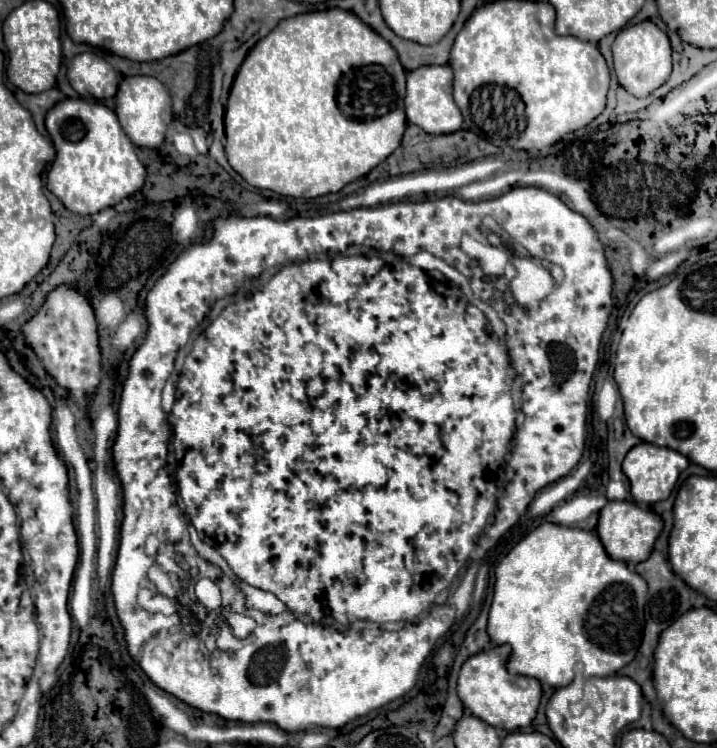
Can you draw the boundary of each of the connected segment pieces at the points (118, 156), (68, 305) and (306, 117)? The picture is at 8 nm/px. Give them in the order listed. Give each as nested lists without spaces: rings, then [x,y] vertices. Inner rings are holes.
[[[64,98],[48,112],[46,128],[56,148],[46,186],[68,210],[82,216],[96,214],[142,188],[146,168],[138,160],[136,148],[122,130],[114,110],[84,98]]]
[[[60,286],[52,290],[38,310],[38,314],[22,328],[28,346],[38,354],[46,372],[64,388],[68,388],[80,402],[88,402],[88,396],[96,392],[100,384],[100,346],[96,318],[86,296],[74,288]]]
[[[330,8],[282,20],[248,52],[234,78],[224,118],[230,166],[250,186],[266,188],[282,196],[316,198],[338,192],[358,176],[368,174],[400,146],[406,130],[400,88],[400,82],[406,82],[404,76],[406,70],[394,48],[352,12]],[[354,68],[358,68],[358,74],[366,74],[366,112],[360,110],[362,116],[358,120],[344,116],[336,104],[338,80]]]

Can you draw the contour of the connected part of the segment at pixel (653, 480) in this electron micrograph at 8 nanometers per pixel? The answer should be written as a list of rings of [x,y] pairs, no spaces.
[[[640,442],[626,454],[622,464],[622,472],[630,480],[630,492],[634,496],[634,502],[640,504],[640,506],[648,506],[648,504],[654,504],[654,502],[662,502],[670,496],[670,492],[676,486],[680,472],[686,466],[688,466],[688,458],[682,456],[680,452]]]

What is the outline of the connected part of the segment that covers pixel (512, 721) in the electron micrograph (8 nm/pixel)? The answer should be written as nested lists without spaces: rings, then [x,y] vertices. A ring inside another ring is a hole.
[[[494,646],[490,650],[482,650],[474,656],[470,656],[458,676],[458,696],[462,704],[480,720],[488,722],[494,728],[502,730],[518,730],[530,726],[530,722],[536,718],[538,704],[540,704],[540,682],[534,678],[522,678],[512,676],[506,670],[506,660],[510,656],[510,646]],[[514,678],[520,678],[520,682],[514,682]]]

